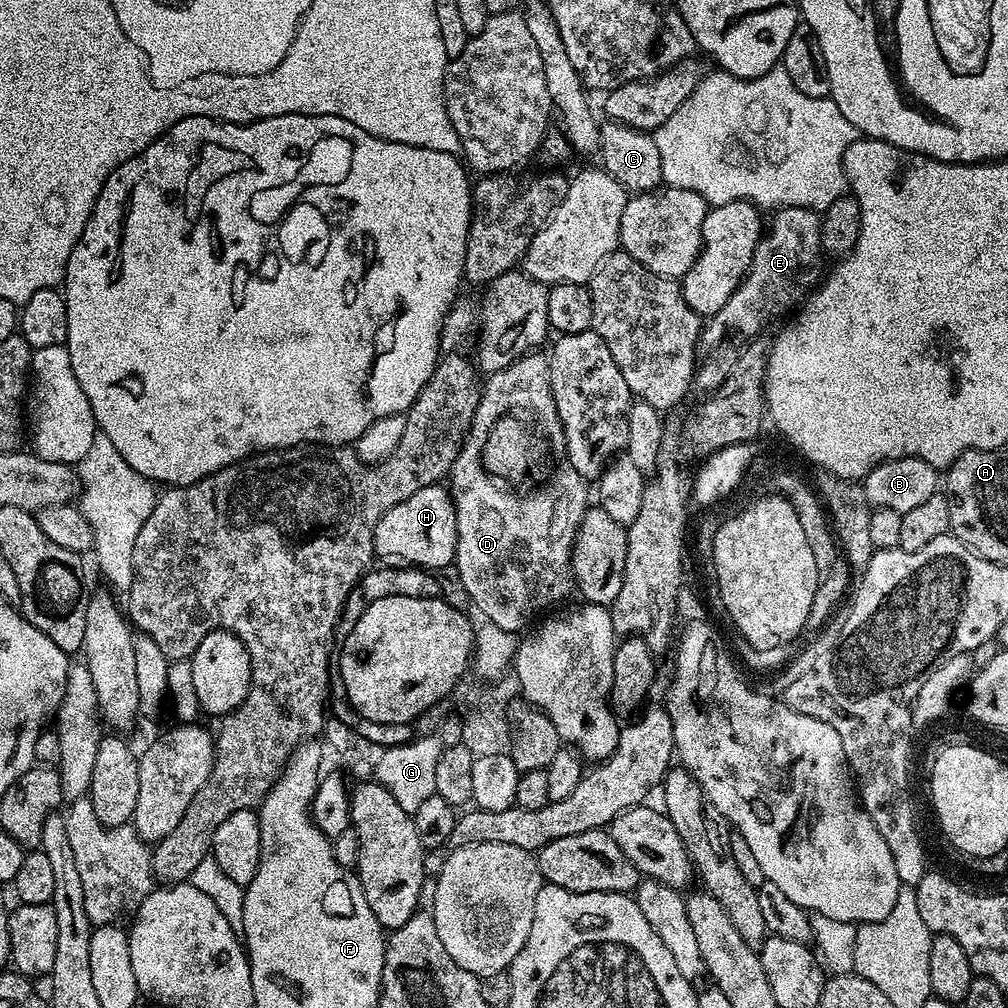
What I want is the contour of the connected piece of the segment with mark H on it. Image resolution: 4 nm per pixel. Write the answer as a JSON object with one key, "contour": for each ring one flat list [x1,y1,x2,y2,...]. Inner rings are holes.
{"contour":[[443,483,427,484,418,494,410,494,406,502,382,514,374,530,374,553,377,557,389,556,389,561,401,565,437,570,455,561,457,538,456,511,449,489]]}

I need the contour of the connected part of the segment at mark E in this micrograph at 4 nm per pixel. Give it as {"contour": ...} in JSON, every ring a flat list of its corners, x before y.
{"contour":[[782,208,773,216,776,217,772,224,770,220,761,236,744,279,736,287,734,294,730,294,726,306,722,306,722,310,718,310,718,314,703,325,700,333,701,345,723,345,727,332,745,332,746,337,755,337,761,331,759,328,771,316,780,316,788,311,791,313,821,279,821,213,814,212,811,208]]}

